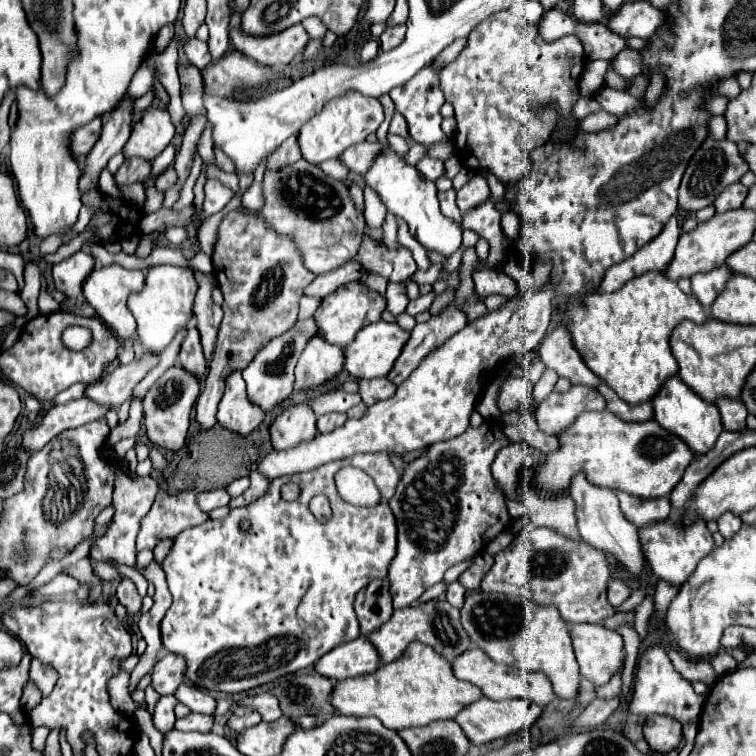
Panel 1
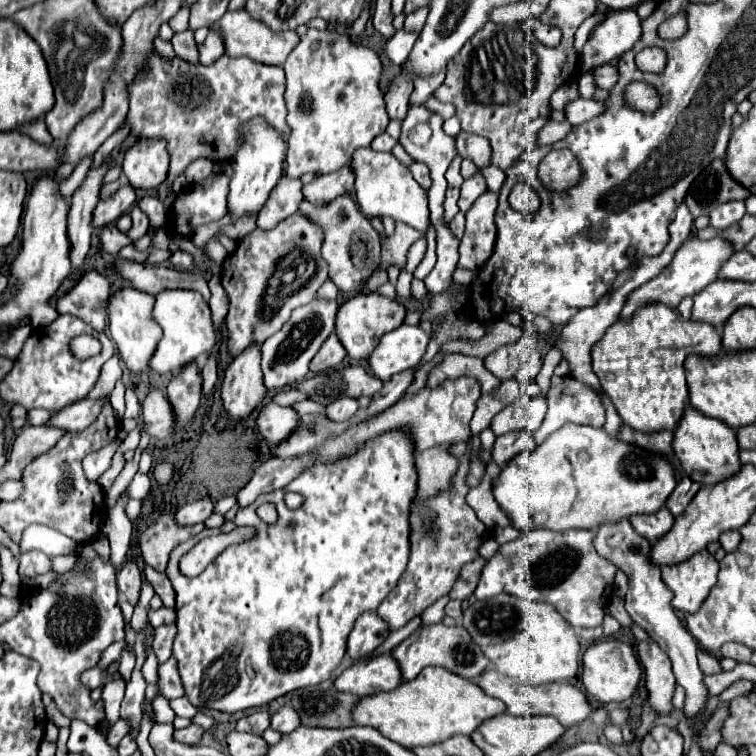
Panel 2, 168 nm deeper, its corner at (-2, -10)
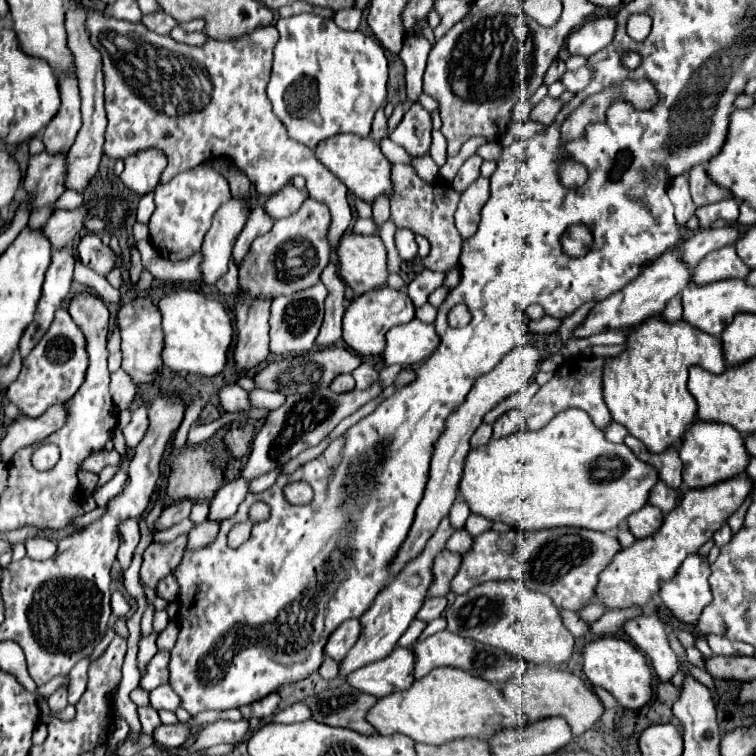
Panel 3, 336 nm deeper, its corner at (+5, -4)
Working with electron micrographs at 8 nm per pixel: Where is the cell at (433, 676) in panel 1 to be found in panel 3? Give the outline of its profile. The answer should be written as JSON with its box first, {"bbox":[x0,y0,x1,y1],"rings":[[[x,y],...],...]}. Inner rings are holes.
{"bbox":[368,668,528,744],"rings":[[[434,668],[430,676],[414,680],[412,688],[404,692],[392,692],[392,696],[380,698],[368,710],[368,722],[378,730],[378,734],[388,736],[400,732],[414,742],[422,744],[444,744],[456,738],[482,738],[502,728],[516,728],[528,720],[518,716],[498,686],[476,678],[458,668]]]}

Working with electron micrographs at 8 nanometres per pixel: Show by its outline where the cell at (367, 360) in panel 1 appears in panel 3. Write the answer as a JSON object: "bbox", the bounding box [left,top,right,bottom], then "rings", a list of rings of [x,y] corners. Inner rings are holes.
{"bbox":[380,318,440,366],"rings":[[[414,318],[408,324],[396,326],[386,332],[386,346],[380,356],[384,360],[384,366],[412,366],[426,360],[436,350],[438,342],[440,340],[434,332],[434,326]]]}

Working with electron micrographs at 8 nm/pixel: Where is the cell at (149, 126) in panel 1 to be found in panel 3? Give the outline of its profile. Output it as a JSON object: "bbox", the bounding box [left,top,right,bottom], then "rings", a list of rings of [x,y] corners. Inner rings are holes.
{"bbox":[120,148,166,196],"rings":[[[148,148],[148,152],[136,152],[128,156],[128,160],[124,160],[124,172],[120,174],[120,180],[130,190],[144,196],[156,188],[164,168],[166,168],[164,152]]]}

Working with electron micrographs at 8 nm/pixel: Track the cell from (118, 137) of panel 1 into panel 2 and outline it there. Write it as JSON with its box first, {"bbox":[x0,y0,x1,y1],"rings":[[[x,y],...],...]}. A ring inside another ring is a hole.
{"bbox":[67,162,109,272],"rings":[[[105,162],[101,168],[89,172],[89,176],[83,180],[83,184],[75,190],[71,198],[71,210],[67,214],[67,236],[71,242],[71,272],[79,270],[89,246],[91,246],[91,210],[99,202],[99,188],[101,188],[101,178],[105,176],[109,168],[109,162]]]}

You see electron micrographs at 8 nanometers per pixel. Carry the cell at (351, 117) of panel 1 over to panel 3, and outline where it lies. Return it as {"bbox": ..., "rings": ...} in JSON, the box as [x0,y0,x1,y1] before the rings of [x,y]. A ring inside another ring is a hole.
{"bbox":[268,14,388,148],"rings":[[[298,14],[286,20],[278,18],[276,30],[280,32],[280,40],[274,48],[274,66],[268,82],[268,98],[274,106],[274,114],[284,122],[288,136],[308,148],[316,148],[322,140],[328,140],[342,132],[366,138],[370,134],[374,114],[386,102],[388,62],[384,56],[384,48],[374,38],[358,30],[340,30],[332,18],[326,20],[318,14]]]}

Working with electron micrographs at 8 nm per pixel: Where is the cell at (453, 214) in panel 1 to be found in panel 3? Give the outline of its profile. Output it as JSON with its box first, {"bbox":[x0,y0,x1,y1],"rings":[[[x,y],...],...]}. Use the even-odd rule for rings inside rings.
{"bbox":[390,164,462,273],"rings":[[[408,164],[392,166],[392,180],[394,180],[394,198],[390,200],[390,220],[398,228],[408,228],[414,234],[428,238],[431,250],[429,255],[421,260],[422,266],[432,271],[447,273],[458,264],[460,256],[462,236],[454,228],[454,212],[460,196],[452,190],[450,184],[442,182],[440,178],[434,184],[426,184]]]}

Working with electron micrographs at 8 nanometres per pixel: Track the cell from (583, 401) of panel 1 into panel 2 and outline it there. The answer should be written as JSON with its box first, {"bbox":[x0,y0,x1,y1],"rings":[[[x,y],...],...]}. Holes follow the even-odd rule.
{"bbox":[535,376,605,444],"rings":[[[565,376],[561,384],[549,388],[547,416],[541,428],[535,432],[535,442],[543,444],[549,434],[567,422],[589,424],[593,428],[603,428],[605,424],[605,408],[601,396],[591,386],[573,376]]]}

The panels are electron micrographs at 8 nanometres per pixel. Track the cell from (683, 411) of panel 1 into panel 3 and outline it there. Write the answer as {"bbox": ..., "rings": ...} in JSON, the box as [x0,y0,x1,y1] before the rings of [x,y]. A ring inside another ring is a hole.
{"bbox":[678,420,748,488],"rings":[[[696,420],[696,424],[688,428],[688,436],[684,436],[678,452],[684,464],[682,482],[686,488],[706,488],[720,480],[734,478],[742,474],[748,464],[748,452],[744,448],[744,438],[734,428],[728,428],[728,424],[724,426],[716,422]]]}

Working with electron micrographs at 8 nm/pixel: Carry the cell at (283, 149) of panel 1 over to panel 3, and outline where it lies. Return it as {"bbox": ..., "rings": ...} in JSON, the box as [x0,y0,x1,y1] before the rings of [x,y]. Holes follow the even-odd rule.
{"bbox":[232,206,274,264],"rings":[[[264,206],[252,208],[250,218],[248,218],[244,230],[240,232],[240,236],[238,236],[238,240],[236,240],[236,246],[234,246],[234,252],[232,252],[236,264],[242,262],[242,258],[246,256],[246,252],[248,252],[252,240],[254,240],[256,236],[266,234],[266,232],[272,228],[272,224],[274,224],[274,222],[268,220],[268,216],[264,216]]]}

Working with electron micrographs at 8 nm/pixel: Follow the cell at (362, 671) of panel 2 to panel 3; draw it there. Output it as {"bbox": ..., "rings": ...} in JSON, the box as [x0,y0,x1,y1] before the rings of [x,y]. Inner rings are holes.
{"bbox":[344,646,414,698],"rings":[[[396,646],[384,660],[358,668],[356,672],[352,672],[352,676],[346,676],[344,680],[360,692],[368,692],[376,698],[382,698],[388,696],[390,692],[406,690],[414,682],[412,670],[414,670],[412,648]]]}

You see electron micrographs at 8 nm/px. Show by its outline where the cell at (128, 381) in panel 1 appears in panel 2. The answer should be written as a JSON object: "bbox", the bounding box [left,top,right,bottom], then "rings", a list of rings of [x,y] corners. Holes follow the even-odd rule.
{"bbox":[45,398,103,432],"rings":[[[85,398],[83,402],[75,402],[63,410],[59,410],[57,414],[53,414],[45,426],[49,428],[59,428],[63,432],[79,432],[85,430],[99,414],[103,402],[101,400],[93,400],[93,398]]]}

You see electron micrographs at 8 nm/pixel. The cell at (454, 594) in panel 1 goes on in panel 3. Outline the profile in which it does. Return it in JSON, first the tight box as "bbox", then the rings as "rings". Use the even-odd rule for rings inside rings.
{"bbox":[418,598,448,622],"rings":[[[426,598],[424,600],[424,606],[418,612],[418,618],[430,622],[430,620],[434,620],[434,618],[438,618],[438,616],[444,614],[446,604],[448,604],[446,598]]]}

